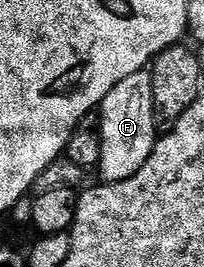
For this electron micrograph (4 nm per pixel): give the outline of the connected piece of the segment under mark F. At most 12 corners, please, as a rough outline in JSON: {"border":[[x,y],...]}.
{"border":[[150,71],[104,98],[98,179],[125,182],[157,139]]}

